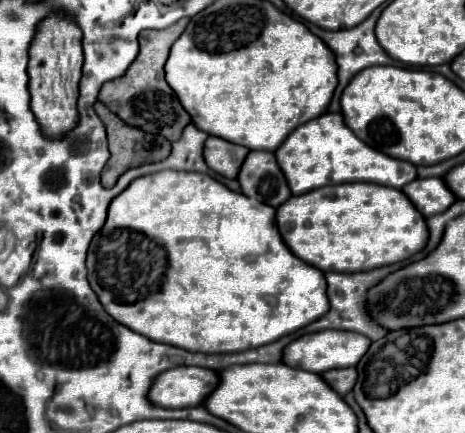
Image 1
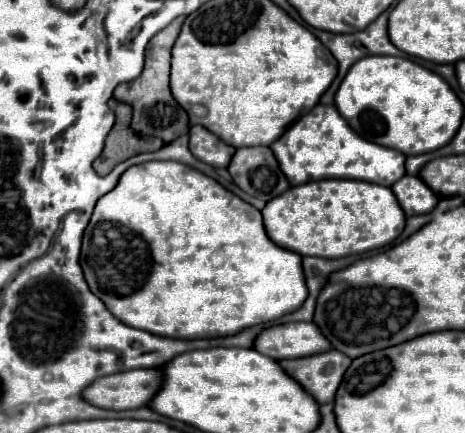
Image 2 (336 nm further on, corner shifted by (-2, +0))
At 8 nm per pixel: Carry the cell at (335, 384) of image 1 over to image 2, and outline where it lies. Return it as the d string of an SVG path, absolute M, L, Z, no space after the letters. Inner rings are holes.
M328 350L324 354L312 354L308 358L292 358L280 360L280 368L296 380L318 404L334 402L336 388L342 382L346 368L350 366L350 358L340 354L338 350Z

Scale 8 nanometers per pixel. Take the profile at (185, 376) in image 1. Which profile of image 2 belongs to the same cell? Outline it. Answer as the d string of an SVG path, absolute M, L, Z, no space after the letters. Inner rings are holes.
M126 370L98 378L84 390L82 398L92 406L108 410L142 408L158 392L160 382L160 370Z

